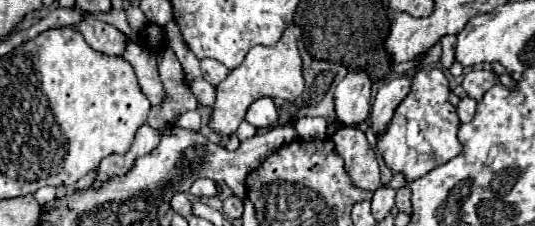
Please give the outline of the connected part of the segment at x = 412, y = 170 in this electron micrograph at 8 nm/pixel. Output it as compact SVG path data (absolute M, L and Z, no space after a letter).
M419 69L413 75L409 95L397 107L387 133L377 137L377 147L383 153L383 159L389 165L389 169L405 173L407 181L423 177L431 169L451 161L461 153L461 145L457 139L457 129L459 129L457 111L447 101L447 97L449 97L449 83L443 71Z

